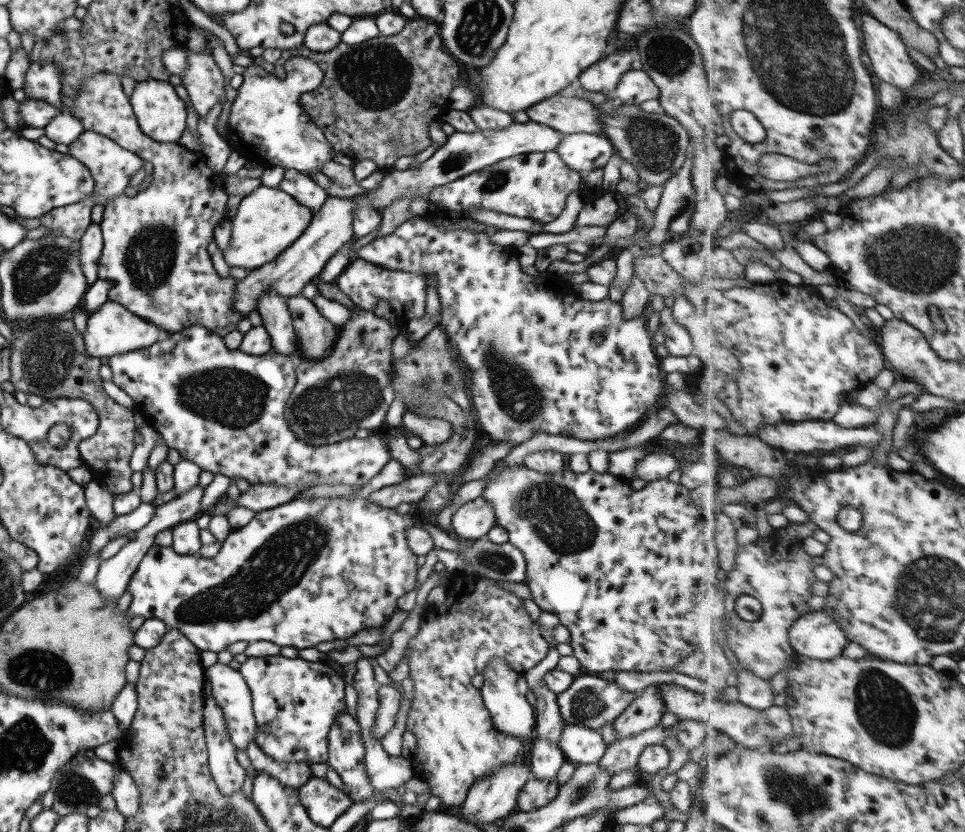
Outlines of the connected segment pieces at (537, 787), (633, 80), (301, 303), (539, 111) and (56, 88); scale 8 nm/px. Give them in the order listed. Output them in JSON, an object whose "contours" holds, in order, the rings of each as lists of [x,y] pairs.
{"contours":[[[[534,777],[530,778],[522,790],[520,790],[517,811],[532,811],[545,806],[545,804],[556,799],[558,790],[559,782],[556,779],[542,781]]],[[[631,69],[622,75],[613,96],[619,102],[640,105],[646,100],[659,98],[659,88],[646,72]]],[[[299,295],[288,298],[288,310],[293,328],[300,343],[301,359],[318,361],[333,349],[337,341],[338,329],[316,309],[313,302]]],[[[559,93],[526,110],[530,121],[545,124],[565,135],[603,134],[601,112],[586,98]]],[[[30,60],[24,81],[24,92],[28,99],[38,99],[63,110],[61,104],[61,76],[55,62]]]]}

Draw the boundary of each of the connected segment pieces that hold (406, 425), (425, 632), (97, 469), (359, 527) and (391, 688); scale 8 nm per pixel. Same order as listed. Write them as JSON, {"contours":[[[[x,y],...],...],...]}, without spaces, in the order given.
{"contours":[[[[404,414],[402,426],[407,435],[419,436],[424,444],[433,445],[446,442],[452,434],[453,425],[445,418],[418,417],[414,414]]],[[[457,574],[446,587],[446,600],[441,605],[428,607],[421,615],[418,632],[407,644],[410,652],[403,654],[413,682],[413,697],[406,726],[407,730],[415,734],[418,742],[416,754],[411,758],[413,777],[428,783],[431,795],[440,797],[444,809],[457,809],[480,778],[488,778],[504,764],[522,758],[529,751],[530,743],[504,735],[494,728],[480,689],[472,685],[472,677],[482,673],[495,656],[503,658],[512,670],[524,674],[548,654],[548,643],[530,619],[522,604],[523,600],[495,580]]],[[[63,318],[28,320],[28,322],[14,324],[12,330],[15,339],[10,341],[11,375],[9,380],[14,385],[15,391],[41,396],[45,402],[54,398],[82,398],[84,401],[88,401],[98,414],[99,425],[97,431],[90,438],[79,442],[79,453],[81,457],[87,465],[91,466],[93,480],[106,487],[114,495],[124,494],[134,490],[132,481],[130,481],[133,473],[130,460],[136,446],[134,444],[134,434],[136,434],[138,428],[134,423],[133,411],[114,402],[104,391],[104,387],[102,387],[103,379],[98,373],[101,365],[100,359],[86,354],[83,336],[76,330],[73,320],[65,320]]],[[[308,497],[308,499],[294,499],[287,504],[281,504],[276,508],[266,509],[255,513],[249,524],[233,530],[222,544],[220,551],[212,558],[201,555],[178,554],[171,547],[161,547],[156,544],[146,552],[146,556],[139,562],[134,574],[130,577],[127,589],[132,595],[130,606],[125,611],[127,618],[141,616],[144,619],[158,618],[167,624],[169,629],[176,629],[200,652],[212,650],[212,652],[222,652],[230,644],[246,640],[247,642],[267,640],[278,646],[292,646],[292,648],[312,648],[320,642],[330,642],[330,640],[342,640],[354,636],[360,630],[370,630],[371,628],[384,627],[391,616],[399,610],[398,598],[406,594],[416,586],[416,557],[408,543],[406,543],[405,530],[412,525],[418,525],[420,515],[416,512],[400,514],[394,508],[382,508],[368,499],[353,497]]],[[[397,683],[393,685],[382,685],[377,690],[379,702],[376,711],[375,723],[371,735],[381,743],[381,740],[394,728],[399,707],[401,706],[400,692],[396,689]]]]}

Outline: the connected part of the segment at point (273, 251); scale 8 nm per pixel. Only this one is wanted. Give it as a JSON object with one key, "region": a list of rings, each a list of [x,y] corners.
{"region":[[[260,185],[240,202],[232,225],[231,241],[224,252],[224,258],[229,267],[258,269],[267,263],[272,263],[279,254],[304,234],[313,219],[313,212],[302,206],[291,194],[279,187]]]}

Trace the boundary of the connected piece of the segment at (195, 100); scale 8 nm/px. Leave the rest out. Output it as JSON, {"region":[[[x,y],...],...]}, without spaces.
{"region":[[[187,46],[184,50],[189,64],[182,83],[195,111],[204,118],[225,95],[224,76],[212,58],[212,51],[192,52]]]}

